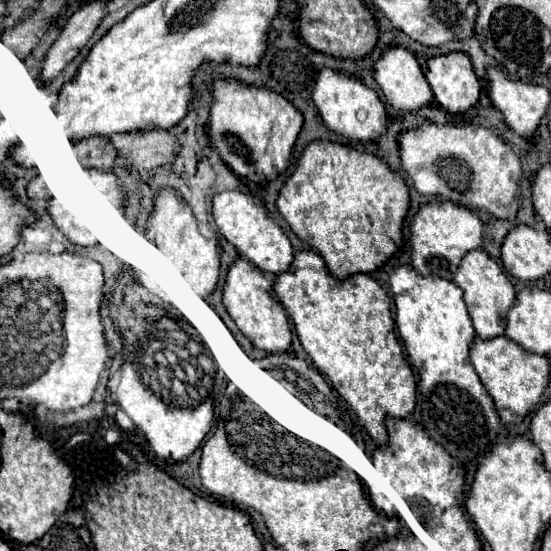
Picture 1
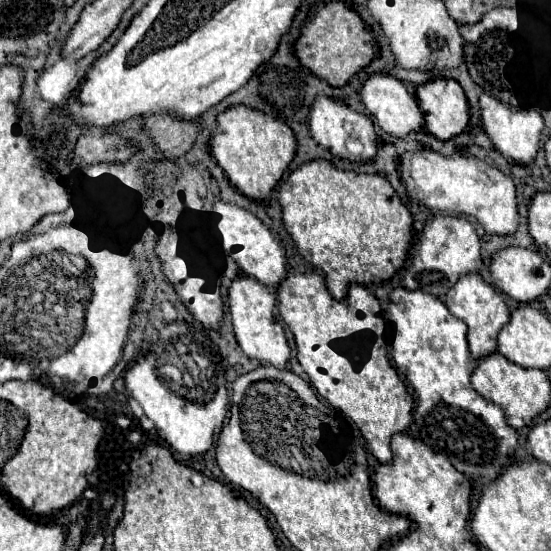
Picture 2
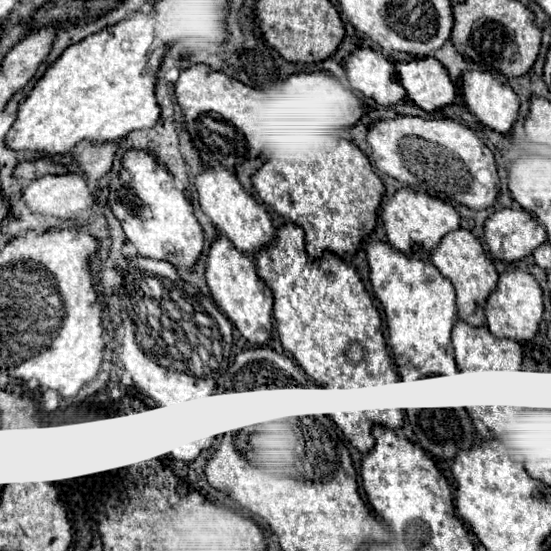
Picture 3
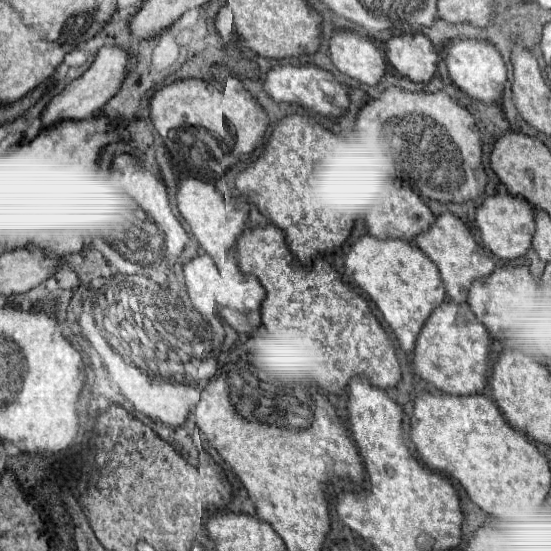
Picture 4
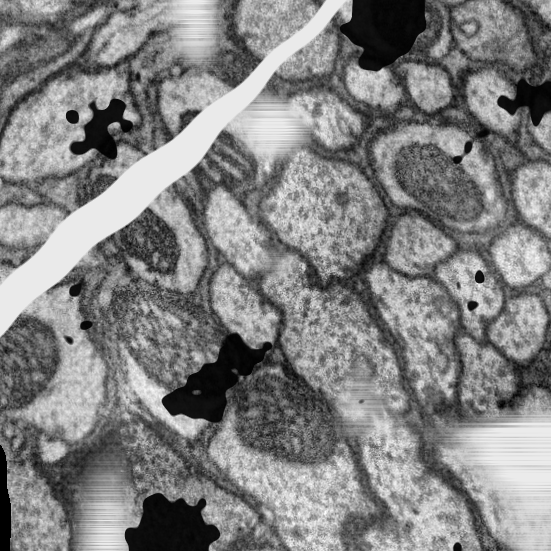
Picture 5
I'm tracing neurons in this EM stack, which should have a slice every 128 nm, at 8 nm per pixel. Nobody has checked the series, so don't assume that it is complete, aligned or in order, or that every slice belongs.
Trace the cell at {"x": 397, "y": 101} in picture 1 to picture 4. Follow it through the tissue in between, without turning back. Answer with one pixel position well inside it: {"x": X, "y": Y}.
{"x": 356, "y": 56}

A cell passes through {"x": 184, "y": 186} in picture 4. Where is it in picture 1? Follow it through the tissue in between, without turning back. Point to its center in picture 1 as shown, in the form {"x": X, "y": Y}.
{"x": 237, "y": 215}

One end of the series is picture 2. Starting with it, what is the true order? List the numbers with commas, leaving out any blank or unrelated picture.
2, 1, 3, 5, 4

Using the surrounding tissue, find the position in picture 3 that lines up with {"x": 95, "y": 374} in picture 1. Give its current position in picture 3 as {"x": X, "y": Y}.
{"x": 105, "y": 345}

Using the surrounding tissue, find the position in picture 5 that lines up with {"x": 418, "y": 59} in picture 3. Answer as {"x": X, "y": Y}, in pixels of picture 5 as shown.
{"x": 425, "y": 69}

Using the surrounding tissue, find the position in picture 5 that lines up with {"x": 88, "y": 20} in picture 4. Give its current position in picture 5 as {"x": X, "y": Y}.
{"x": 81, "y": 1}

